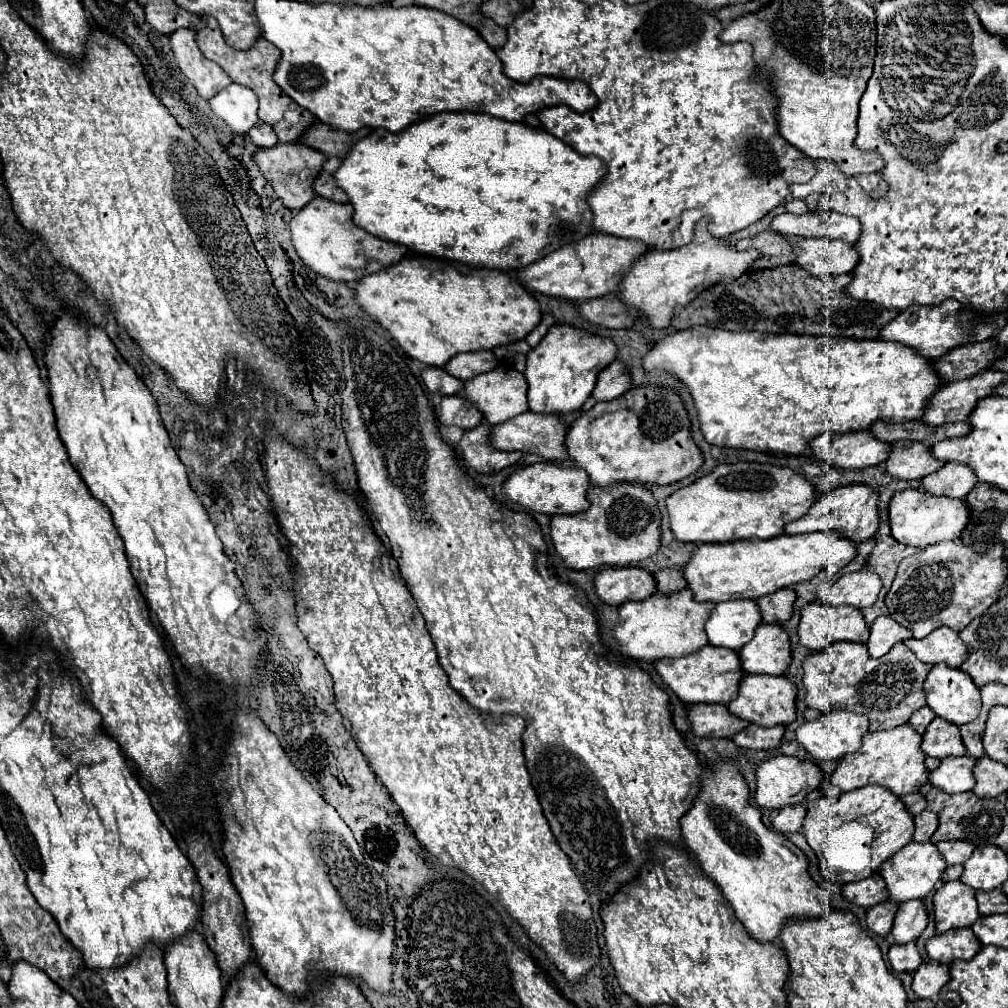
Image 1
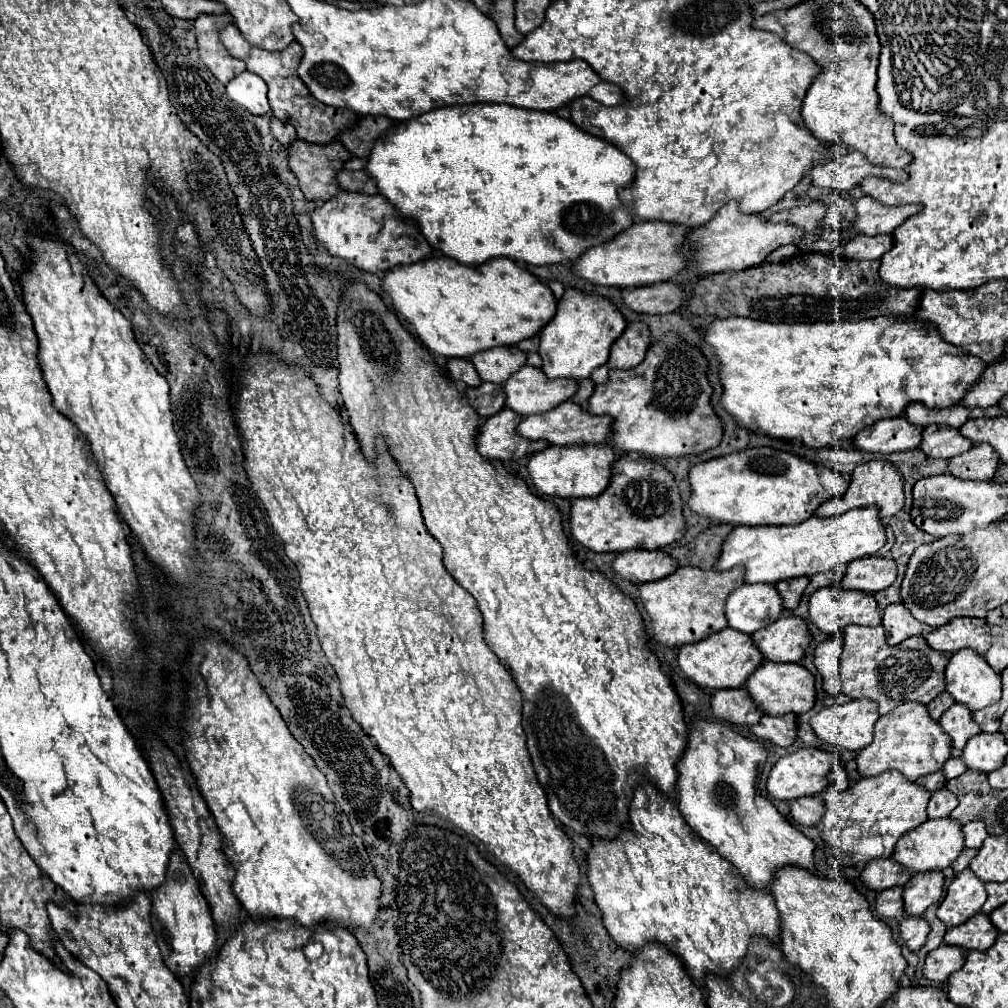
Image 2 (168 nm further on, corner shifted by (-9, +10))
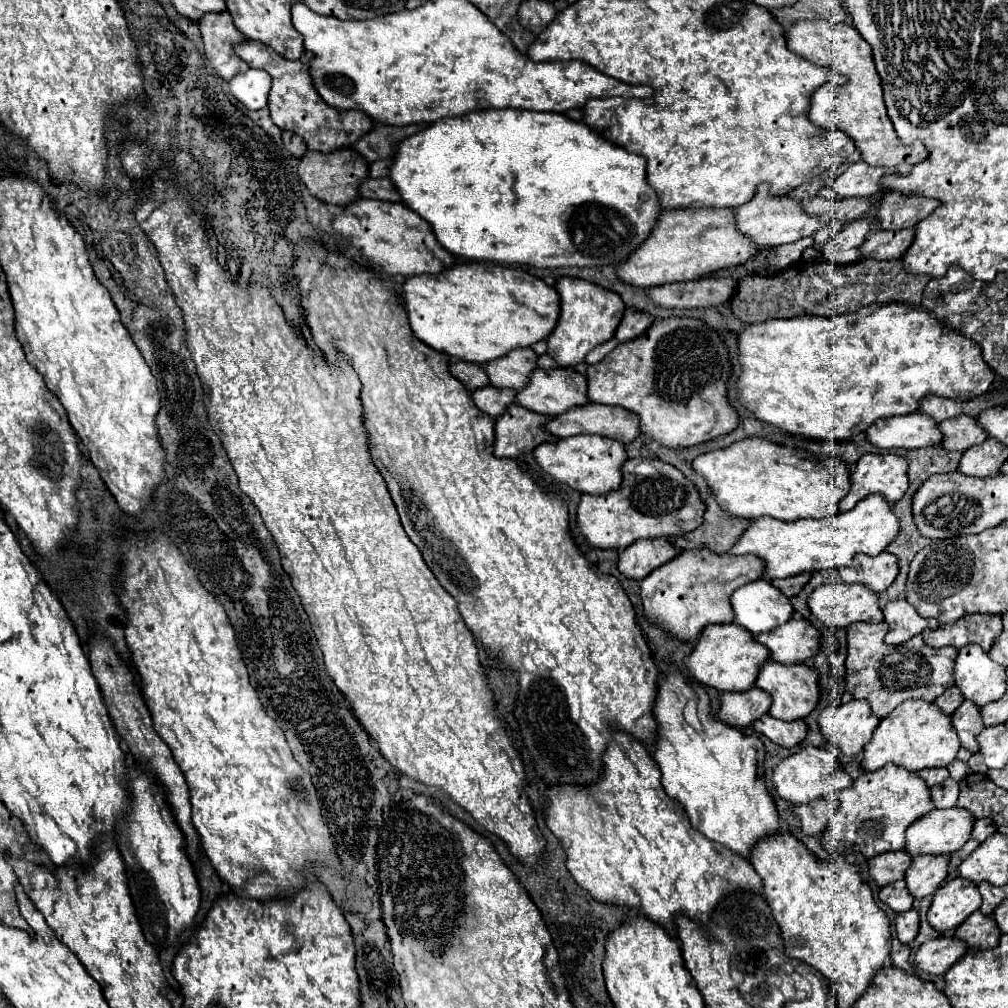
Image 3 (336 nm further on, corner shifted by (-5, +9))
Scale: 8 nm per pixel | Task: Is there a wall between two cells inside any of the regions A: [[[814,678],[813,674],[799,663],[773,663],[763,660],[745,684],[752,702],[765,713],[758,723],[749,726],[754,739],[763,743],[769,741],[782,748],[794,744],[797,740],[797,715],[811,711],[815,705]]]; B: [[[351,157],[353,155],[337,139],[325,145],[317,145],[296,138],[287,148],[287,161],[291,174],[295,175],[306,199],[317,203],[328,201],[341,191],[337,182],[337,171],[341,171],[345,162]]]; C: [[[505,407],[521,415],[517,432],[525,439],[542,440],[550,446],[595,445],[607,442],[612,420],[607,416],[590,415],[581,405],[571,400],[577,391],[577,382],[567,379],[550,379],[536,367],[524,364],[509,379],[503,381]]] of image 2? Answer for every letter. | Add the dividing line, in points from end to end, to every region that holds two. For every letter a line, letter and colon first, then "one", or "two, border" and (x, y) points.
A: two, border (765, 714), (777, 715), (792, 712), (796, 716)
B: one
C: two, border (570, 400), (560, 402), (543, 412), (522, 417)

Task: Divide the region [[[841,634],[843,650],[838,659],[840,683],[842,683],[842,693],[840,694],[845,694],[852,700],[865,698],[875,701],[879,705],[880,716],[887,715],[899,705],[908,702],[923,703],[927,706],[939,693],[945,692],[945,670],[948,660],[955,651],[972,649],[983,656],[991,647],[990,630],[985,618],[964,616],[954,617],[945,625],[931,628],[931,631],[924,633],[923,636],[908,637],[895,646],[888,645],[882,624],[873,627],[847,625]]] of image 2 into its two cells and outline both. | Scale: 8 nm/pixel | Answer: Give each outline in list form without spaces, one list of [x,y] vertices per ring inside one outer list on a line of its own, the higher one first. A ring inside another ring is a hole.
[[[954,617],[945,625],[931,628],[923,634],[927,645],[939,652],[953,653],[972,649],[985,655],[991,647],[990,630],[985,618]]]
[[[882,624],[866,627],[847,625],[841,632],[843,650],[838,659],[842,693],[850,699],[871,699],[878,703],[879,713],[887,715],[908,702],[927,706],[939,693],[945,692],[945,670],[953,653],[939,652],[927,645],[921,635],[913,635],[898,645],[888,645]]]

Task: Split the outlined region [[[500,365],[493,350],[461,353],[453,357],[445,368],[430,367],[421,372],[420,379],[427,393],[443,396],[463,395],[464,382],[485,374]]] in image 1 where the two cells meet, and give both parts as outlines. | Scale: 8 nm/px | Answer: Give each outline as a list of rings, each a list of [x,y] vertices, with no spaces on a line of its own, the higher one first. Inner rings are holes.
[[[485,350],[456,355],[445,365],[445,371],[466,382],[495,369],[498,365],[500,361],[493,354],[493,350]]]
[[[426,366],[420,379],[427,393],[441,393],[443,396],[463,395],[463,380],[449,375],[445,368]]]

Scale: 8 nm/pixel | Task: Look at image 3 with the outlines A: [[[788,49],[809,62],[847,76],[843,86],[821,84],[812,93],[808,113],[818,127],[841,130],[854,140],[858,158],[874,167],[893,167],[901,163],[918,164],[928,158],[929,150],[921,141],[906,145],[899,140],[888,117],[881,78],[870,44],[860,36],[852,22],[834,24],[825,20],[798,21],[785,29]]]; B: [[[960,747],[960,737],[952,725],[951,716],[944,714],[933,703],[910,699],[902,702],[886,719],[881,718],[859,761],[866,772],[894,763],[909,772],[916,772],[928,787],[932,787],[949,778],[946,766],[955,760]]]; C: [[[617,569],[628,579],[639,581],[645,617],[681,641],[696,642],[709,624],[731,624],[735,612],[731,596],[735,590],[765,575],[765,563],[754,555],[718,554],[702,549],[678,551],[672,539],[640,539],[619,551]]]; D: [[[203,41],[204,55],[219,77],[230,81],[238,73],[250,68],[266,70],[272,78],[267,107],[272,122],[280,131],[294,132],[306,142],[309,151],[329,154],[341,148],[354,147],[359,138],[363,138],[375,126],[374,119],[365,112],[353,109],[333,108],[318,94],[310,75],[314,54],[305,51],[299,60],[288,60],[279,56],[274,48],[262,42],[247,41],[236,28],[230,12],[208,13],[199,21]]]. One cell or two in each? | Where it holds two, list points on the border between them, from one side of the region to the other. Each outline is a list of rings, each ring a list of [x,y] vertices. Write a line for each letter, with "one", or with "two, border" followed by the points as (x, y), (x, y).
A: one
B: two, border (945, 767), (926, 767), (916, 772)
C: two, border (679, 552), (662, 565), (650, 571), (639, 581)
D: two, border (247, 41), (240, 42), (234, 48), (234, 51), (250, 67)

